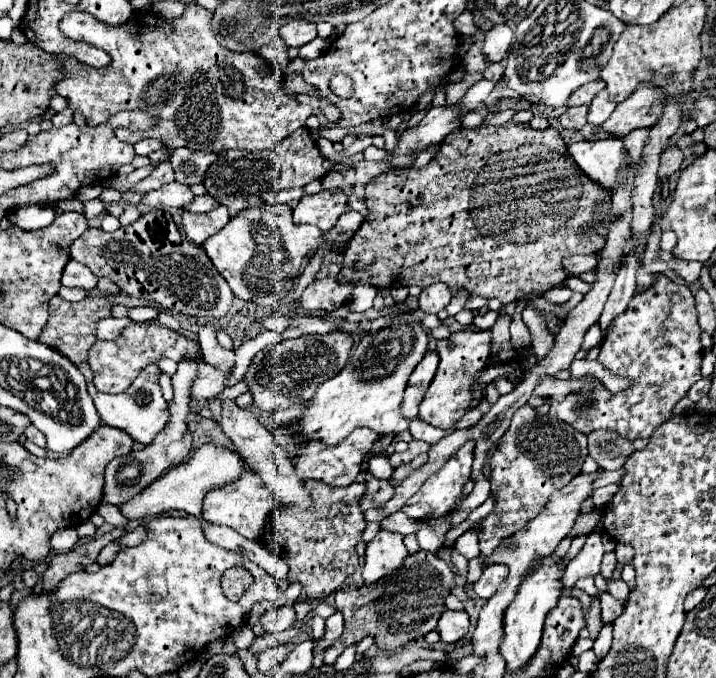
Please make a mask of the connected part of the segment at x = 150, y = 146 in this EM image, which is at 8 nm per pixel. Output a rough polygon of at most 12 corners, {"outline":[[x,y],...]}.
{"outline":[[143,138],[135,144],[135,152],[149,156],[163,144],[155,138]]}

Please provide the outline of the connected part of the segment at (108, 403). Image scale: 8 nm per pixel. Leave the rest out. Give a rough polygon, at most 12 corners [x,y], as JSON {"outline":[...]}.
{"outline":[[149,364],[123,394],[93,386],[77,368],[107,426],[151,444],[169,420],[159,366]]}

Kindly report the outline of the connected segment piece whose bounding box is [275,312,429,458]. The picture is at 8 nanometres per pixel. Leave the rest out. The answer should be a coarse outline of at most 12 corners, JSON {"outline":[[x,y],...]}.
{"outline":[[413,312],[381,316],[317,388],[293,432],[339,444],[407,430],[399,406],[427,354]]}

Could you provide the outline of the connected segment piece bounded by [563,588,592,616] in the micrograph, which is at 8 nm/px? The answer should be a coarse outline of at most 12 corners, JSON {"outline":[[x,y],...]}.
{"outline":[[563,588],[563,594],[582,602],[584,616],[592,603],[591,596],[577,588]]}

